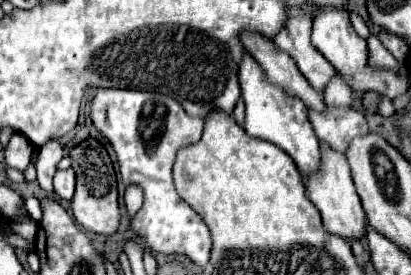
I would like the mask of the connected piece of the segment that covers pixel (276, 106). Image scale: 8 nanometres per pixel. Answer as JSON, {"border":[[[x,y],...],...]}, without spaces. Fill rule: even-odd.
{"border":[[[246,54],[240,66],[240,88],[242,88],[242,98],[246,102],[246,122],[244,130],[248,130],[250,136],[268,140],[282,148],[296,164],[300,170],[302,178],[308,180],[310,174],[320,170],[322,164],[322,154],[320,154],[320,144],[318,138],[310,126],[310,118],[306,114],[306,108],[300,100],[284,94],[278,86],[270,86],[260,70],[260,66]]]}

